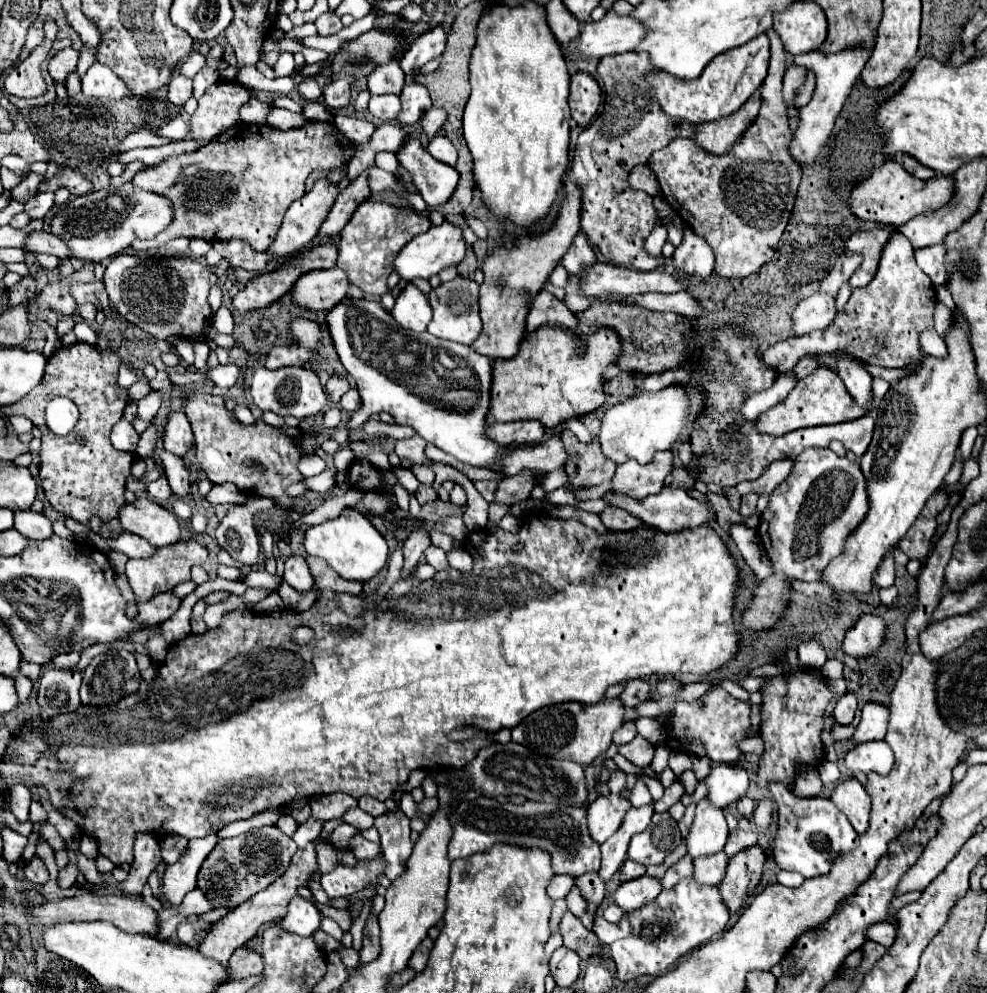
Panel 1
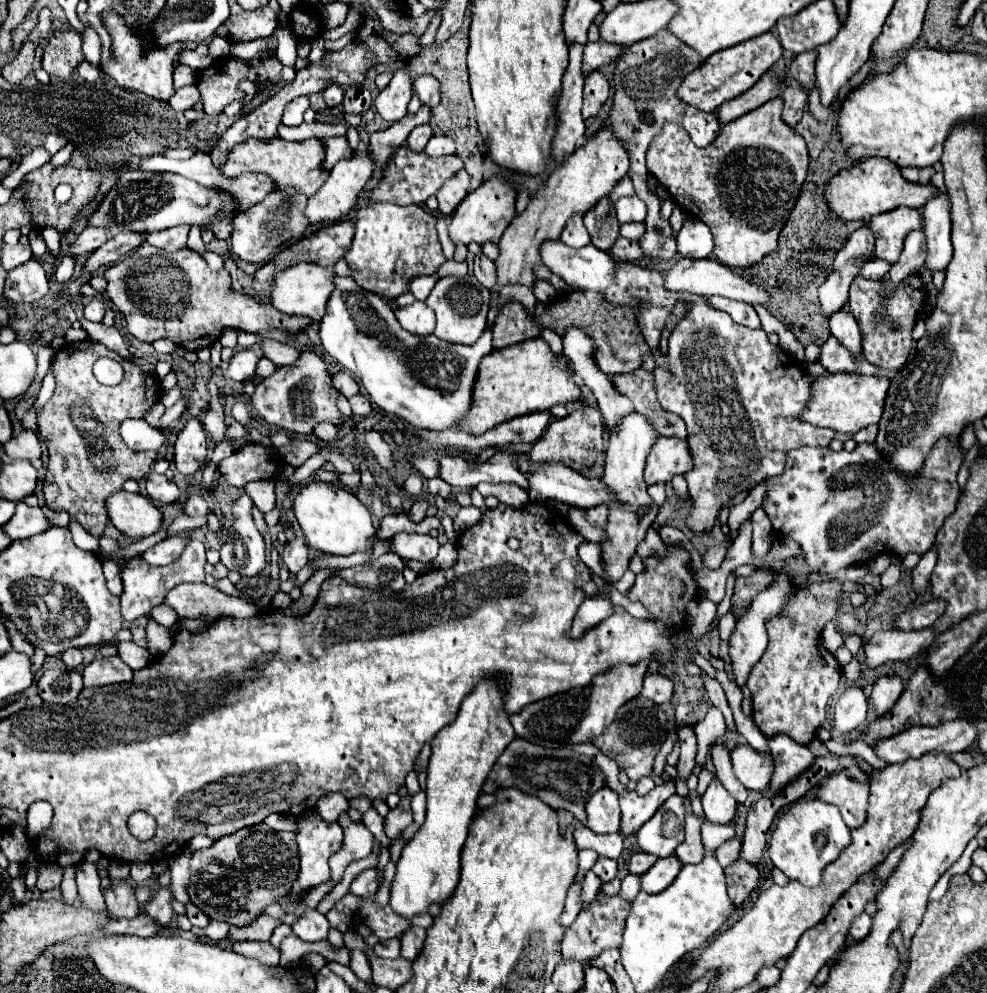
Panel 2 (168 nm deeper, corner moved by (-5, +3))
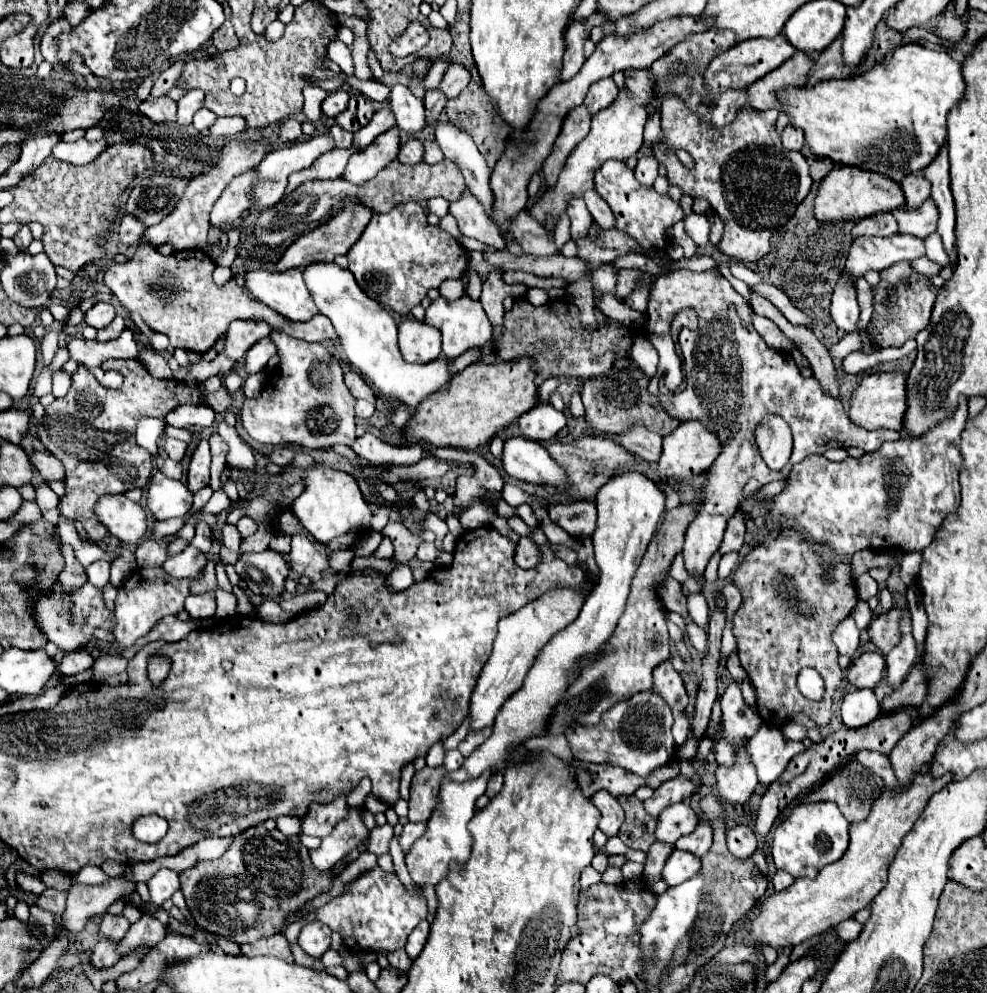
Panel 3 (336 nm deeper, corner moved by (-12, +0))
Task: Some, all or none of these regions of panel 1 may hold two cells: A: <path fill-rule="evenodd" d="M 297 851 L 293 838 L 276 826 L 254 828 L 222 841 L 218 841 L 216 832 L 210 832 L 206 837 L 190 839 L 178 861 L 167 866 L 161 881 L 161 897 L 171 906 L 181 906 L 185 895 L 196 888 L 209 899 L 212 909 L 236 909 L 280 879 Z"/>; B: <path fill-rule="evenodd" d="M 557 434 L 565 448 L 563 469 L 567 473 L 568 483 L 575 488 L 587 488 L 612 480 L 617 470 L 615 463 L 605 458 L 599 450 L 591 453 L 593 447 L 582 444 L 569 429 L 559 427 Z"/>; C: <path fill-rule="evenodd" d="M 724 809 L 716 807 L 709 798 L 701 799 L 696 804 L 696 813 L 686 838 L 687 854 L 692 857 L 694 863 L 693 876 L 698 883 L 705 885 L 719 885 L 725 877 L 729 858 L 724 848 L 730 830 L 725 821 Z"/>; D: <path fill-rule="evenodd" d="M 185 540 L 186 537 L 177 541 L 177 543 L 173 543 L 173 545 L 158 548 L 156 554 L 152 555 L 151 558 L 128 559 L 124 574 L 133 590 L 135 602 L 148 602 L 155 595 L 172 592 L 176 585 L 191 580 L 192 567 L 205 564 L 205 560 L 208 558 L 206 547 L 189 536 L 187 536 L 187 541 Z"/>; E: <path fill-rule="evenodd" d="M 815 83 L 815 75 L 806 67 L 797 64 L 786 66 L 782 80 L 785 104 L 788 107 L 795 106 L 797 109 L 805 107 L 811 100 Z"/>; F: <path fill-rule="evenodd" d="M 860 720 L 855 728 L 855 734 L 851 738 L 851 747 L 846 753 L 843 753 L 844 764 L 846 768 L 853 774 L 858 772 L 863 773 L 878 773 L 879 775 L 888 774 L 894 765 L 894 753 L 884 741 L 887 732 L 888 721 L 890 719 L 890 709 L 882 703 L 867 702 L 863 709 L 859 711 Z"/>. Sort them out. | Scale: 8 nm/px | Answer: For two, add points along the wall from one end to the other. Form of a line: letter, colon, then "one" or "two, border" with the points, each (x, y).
A: two, border (218, 841), (206, 855), (196, 873), (196, 887)
B: one
C: two, border (723, 851), (719, 850), (711, 854), (697, 856), (693, 860)
D: one
E: two, border (809, 71), (804, 81), (794, 91), (791, 99), (792, 105)
F: two, border (883, 740), (866, 740), (853, 745)

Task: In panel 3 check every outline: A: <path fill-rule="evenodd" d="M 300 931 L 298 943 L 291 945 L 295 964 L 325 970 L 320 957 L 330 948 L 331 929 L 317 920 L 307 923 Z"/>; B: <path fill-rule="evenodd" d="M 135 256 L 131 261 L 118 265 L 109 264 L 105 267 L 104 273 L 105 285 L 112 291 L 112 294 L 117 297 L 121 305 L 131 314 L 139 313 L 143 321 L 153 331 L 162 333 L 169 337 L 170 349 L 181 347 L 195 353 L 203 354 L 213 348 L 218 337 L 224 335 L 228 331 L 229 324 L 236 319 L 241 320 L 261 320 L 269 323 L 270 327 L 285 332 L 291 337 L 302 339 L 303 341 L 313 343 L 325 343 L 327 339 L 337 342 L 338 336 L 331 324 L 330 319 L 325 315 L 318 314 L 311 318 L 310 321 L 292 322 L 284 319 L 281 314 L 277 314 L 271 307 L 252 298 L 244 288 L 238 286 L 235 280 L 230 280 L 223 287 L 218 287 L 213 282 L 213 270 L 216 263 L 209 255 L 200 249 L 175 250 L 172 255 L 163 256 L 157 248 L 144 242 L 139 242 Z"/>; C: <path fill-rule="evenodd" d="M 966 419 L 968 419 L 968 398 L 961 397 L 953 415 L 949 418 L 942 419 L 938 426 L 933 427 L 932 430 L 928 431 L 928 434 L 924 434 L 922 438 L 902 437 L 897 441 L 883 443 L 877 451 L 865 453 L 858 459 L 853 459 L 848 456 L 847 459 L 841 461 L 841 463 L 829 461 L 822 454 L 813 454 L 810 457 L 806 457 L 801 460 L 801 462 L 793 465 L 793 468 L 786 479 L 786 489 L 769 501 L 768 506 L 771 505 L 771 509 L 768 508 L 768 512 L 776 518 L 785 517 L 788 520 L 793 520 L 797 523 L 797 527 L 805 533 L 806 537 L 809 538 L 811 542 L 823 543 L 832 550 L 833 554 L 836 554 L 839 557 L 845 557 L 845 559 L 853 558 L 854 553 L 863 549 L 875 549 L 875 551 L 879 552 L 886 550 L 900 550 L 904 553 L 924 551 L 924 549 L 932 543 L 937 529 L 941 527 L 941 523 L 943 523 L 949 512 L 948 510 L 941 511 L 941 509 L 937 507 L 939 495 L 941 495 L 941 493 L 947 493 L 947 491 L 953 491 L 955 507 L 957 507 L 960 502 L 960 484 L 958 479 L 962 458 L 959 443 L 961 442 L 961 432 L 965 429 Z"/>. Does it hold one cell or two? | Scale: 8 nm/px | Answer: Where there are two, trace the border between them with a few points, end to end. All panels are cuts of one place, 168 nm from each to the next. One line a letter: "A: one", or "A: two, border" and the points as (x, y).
A: two, border (297, 944), (310, 956), (319, 959)
B: one
C: one

